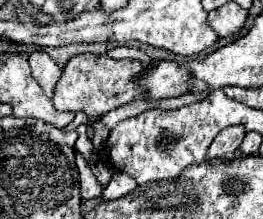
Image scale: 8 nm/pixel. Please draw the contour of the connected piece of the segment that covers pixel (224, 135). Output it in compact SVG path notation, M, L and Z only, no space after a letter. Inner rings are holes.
M238 125L222 129L218 133L218 137L212 141L212 145L208 147L208 157L210 159L224 159L224 157L232 155L240 147L240 143L244 139L244 131L246 129L238 127Z

